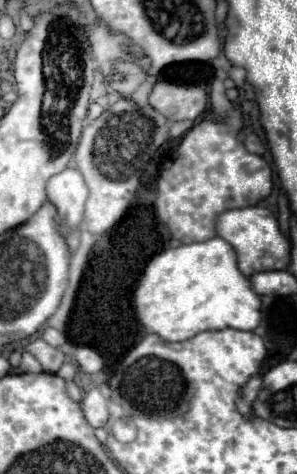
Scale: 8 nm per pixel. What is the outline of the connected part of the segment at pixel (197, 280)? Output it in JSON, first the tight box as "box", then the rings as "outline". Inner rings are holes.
{"box":[134,236,262,342],"outline":[[[220,236],[156,254],[138,282],[134,302],[144,328],[166,342],[182,342],[206,330],[254,330],[262,308],[250,278],[238,268],[234,248]]]}

